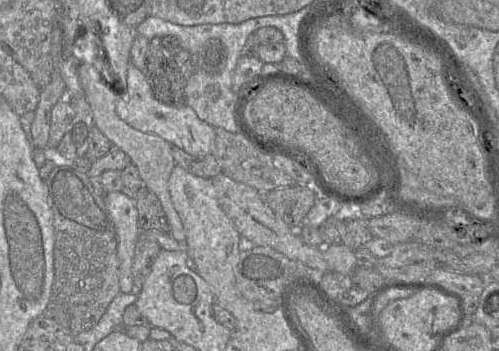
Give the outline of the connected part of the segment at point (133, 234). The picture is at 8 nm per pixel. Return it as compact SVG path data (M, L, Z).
M127 191L109 192L103 198L115 228L119 259L119 288L122 293L130 293L133 289L131 268L141 230L132 194Z

